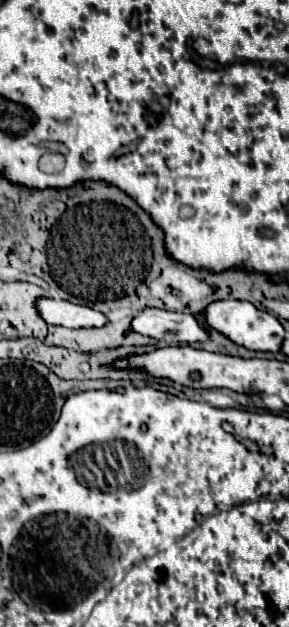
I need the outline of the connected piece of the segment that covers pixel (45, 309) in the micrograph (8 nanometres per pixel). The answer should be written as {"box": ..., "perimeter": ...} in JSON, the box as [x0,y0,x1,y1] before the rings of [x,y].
{"box":[37,298,107,328],"perimeter":[[[39,298],[37,308],[41,316],[55,326],[65,326],[65,328],[99,328],[107,324],[107,318],[91,310],[89,306],[81,304],[71,304],[67,300],[53,300],[53,298]]]}

